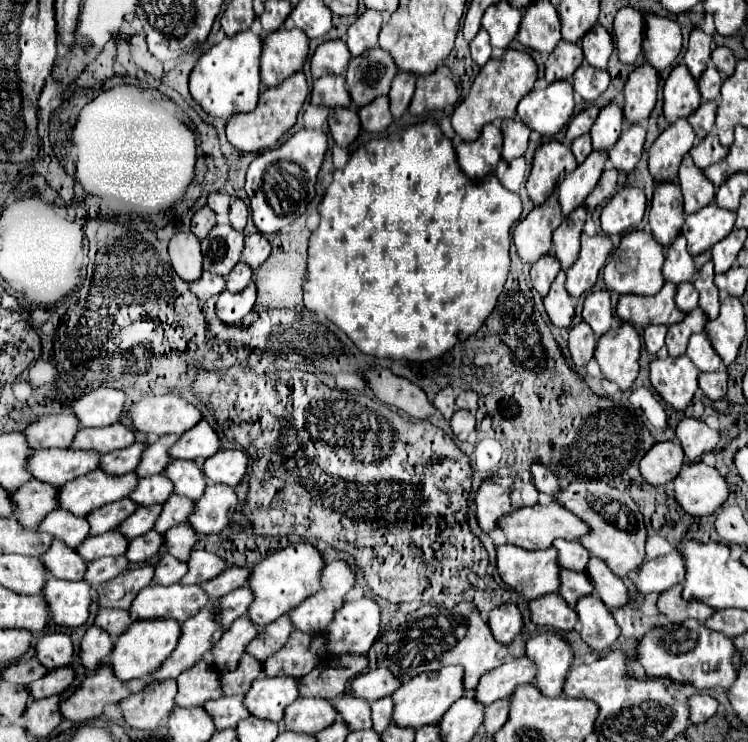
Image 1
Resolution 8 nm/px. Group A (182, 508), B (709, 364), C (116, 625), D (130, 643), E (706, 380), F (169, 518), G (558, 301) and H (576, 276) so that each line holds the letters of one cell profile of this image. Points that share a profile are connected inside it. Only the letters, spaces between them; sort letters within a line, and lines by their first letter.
A F
B
C
D
E
G
H

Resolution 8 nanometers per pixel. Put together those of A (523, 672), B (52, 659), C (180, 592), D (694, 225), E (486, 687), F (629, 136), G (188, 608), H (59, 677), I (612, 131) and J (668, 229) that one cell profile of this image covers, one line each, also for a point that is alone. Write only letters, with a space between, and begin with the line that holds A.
A E
B
C G
D
F
H
I
J

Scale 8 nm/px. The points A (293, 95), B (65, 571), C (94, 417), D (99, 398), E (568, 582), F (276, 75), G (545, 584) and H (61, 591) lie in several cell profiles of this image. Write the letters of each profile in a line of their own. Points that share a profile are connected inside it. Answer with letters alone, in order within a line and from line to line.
A
B
C D
E
F
G
H

